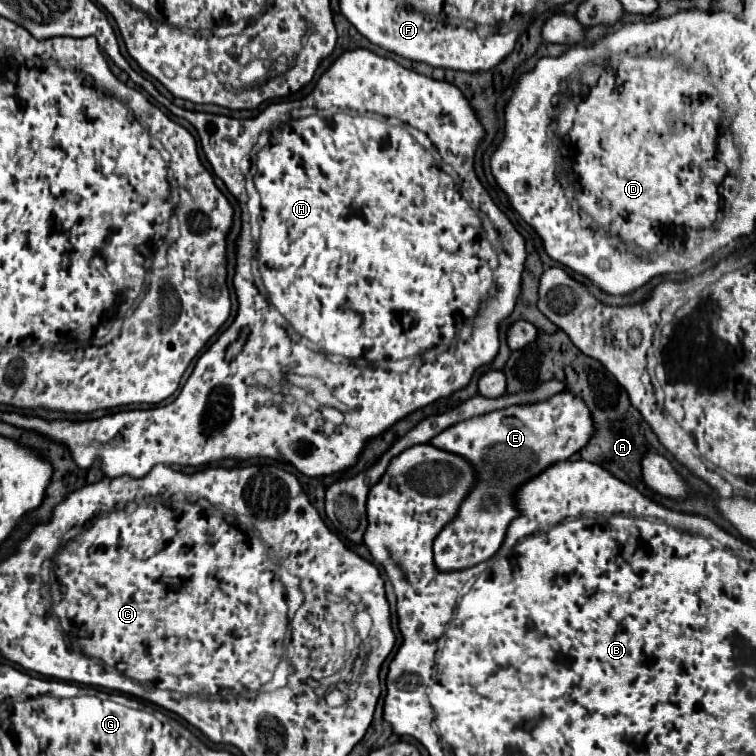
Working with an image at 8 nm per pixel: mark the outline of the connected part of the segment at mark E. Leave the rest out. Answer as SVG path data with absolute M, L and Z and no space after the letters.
M565 391L537 405L507 407L495 413L479 415L439 433L431 445L469 459L477 469L479 481L475 491L471 491L463 501L455 521L451 521L435 539L433 551L437 569L443 573L461 571L493 557L503 543L507 525L513 517L517 517L513 491L533 475L541 473L543 467L569 459L589 441L589 435L593 435L589 409Z

